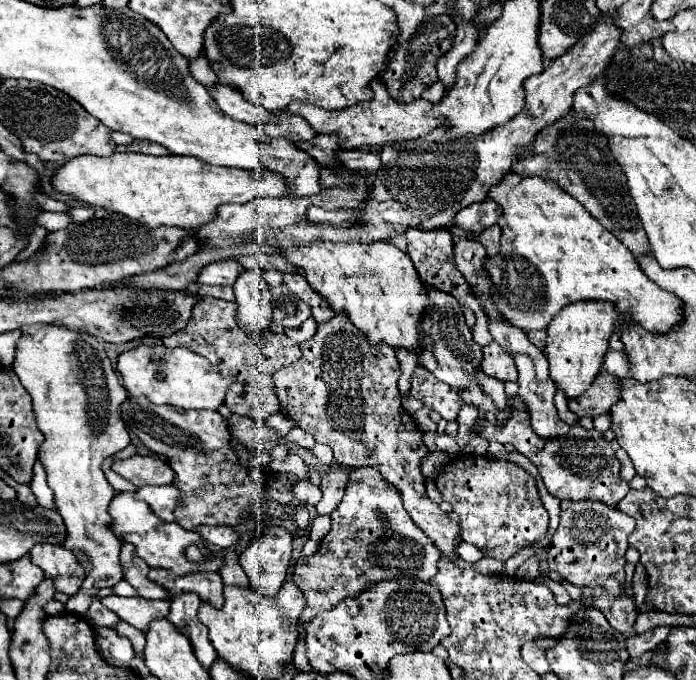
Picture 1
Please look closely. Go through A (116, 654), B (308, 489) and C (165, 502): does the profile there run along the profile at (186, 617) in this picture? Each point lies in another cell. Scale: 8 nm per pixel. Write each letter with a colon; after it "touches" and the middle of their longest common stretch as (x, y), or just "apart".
A: apart
B: apart
C: apart

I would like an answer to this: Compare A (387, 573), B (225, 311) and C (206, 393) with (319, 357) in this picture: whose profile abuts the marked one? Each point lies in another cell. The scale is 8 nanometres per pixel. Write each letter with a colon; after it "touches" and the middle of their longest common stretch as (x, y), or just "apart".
A: touches (403, 505)
B: touches (275, 394)
C: apart

